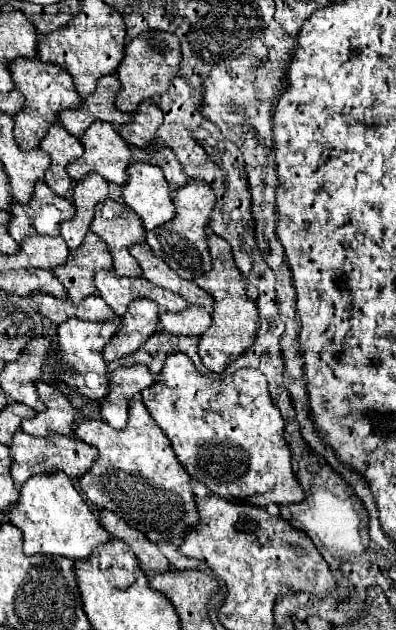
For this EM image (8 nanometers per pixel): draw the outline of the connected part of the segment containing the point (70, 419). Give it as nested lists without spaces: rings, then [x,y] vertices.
[[[37,380],[35,388],[39,400],[45,404],[45,410],[37,412],[35,418],[25,418],[21,422],[21,430],[31,436],[47,436],[51,432],[73,436],[73,424],[79,412],[69,404],[69,400],[59,390],[45,384],[43,380]]]

